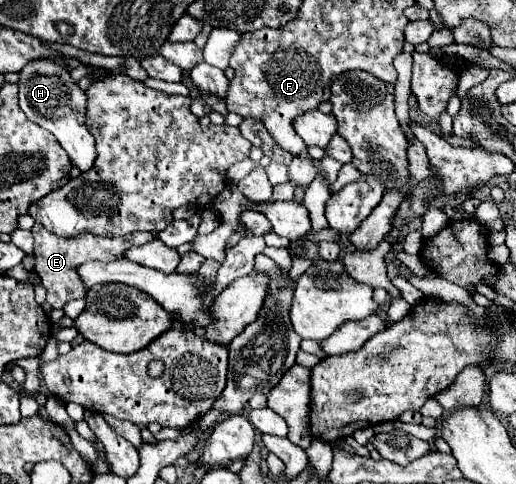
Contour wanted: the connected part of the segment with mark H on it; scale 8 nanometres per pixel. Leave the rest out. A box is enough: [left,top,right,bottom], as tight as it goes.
[19,61,95,173]

